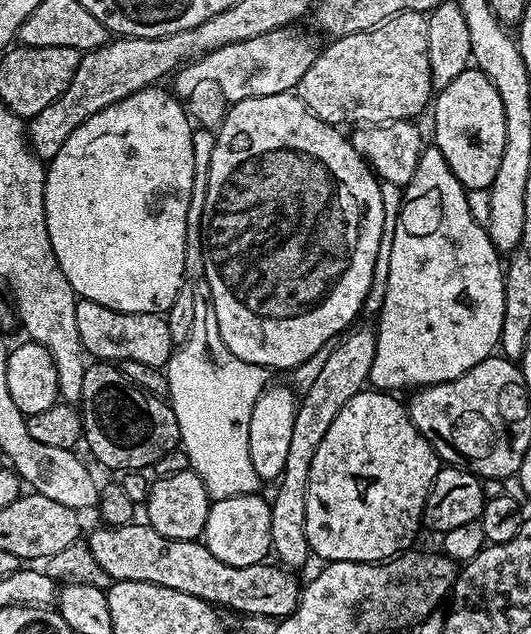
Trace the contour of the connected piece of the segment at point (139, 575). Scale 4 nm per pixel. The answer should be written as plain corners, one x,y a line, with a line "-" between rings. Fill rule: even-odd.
130,522
110,528
97,526
87,543
102,573
110,581
151,582
171,590
183,590
208,604
230,608
245,616
290,616
301,597
302,585
290,569
277,562
264,562
251,566
229,566
215,558
200,539
180,540
163,538
148,522

